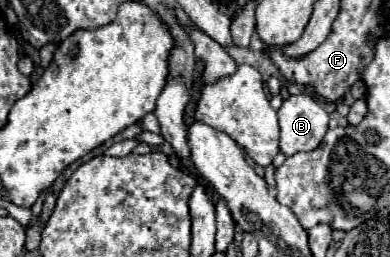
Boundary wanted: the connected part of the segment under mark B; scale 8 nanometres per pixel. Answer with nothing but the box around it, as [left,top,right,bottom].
[277,94,329,156]

